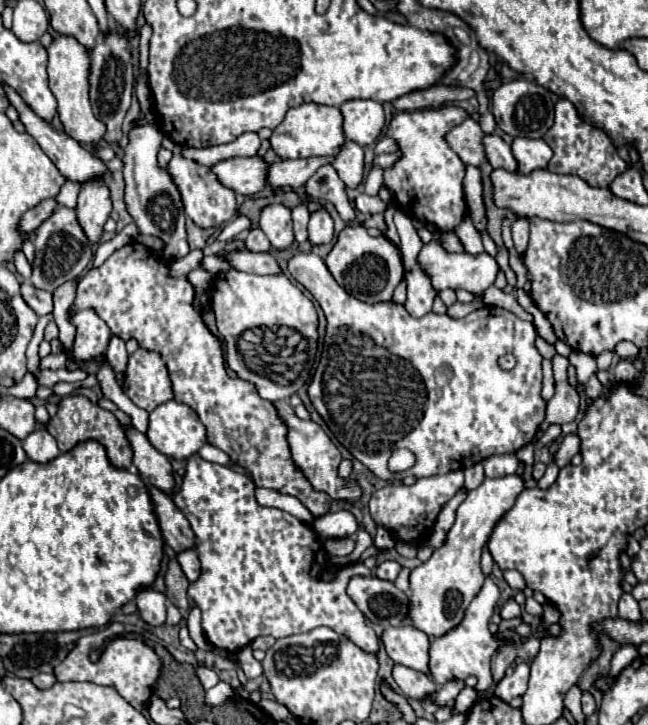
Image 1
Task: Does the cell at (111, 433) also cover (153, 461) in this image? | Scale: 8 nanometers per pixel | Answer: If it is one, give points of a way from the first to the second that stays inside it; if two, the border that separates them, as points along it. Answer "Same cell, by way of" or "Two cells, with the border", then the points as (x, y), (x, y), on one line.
Two cells, with the border (122, 426), (123, 431), (125, 432), (125, 437), (127, 438), (127, 441), (129, 441), (129, 445), (131, 446), (133, 452), (133, 469)

